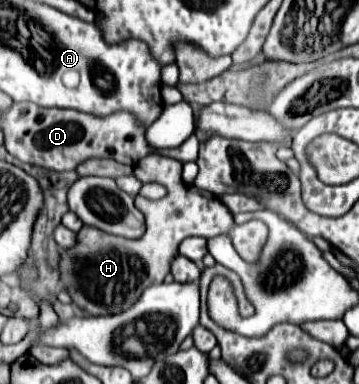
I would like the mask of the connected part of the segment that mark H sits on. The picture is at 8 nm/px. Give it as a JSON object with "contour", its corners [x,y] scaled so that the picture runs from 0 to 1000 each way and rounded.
{"contour":[[[423,398],[390,419],[390,430],[373,440],[373,456],[396,477],[429,471],[468,492],[462,513],[440,523],[390,508],[379,513],[384,544],[407,565],[407,607],[390,622],[351,622],[234,586],[217,602],[212,638],[173,654],[167,664],[167,742],[189,758],[189,768],[223,805],[262,820],[329,815],[340,805],[357,805],[407,747],[457,732],[457,721],[474,711],[479,680],[496,664],[501,633],[535,612],[574,622],[635,612],[652,633],[652,648],[680,680],[719,674],[719,659],[741,628],[741,586],[730,576],[691,576],[680,586],[657,586],[641,544],[607,513],[507,471],[501,419]]]}

